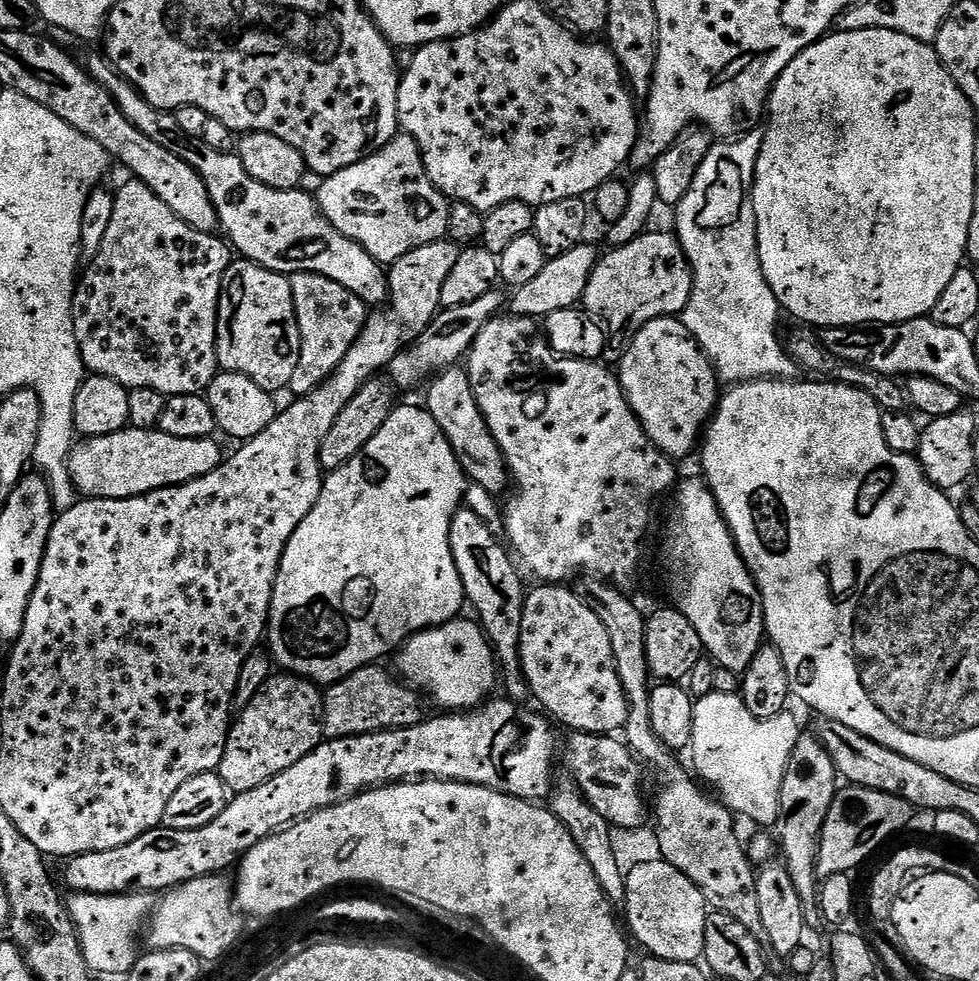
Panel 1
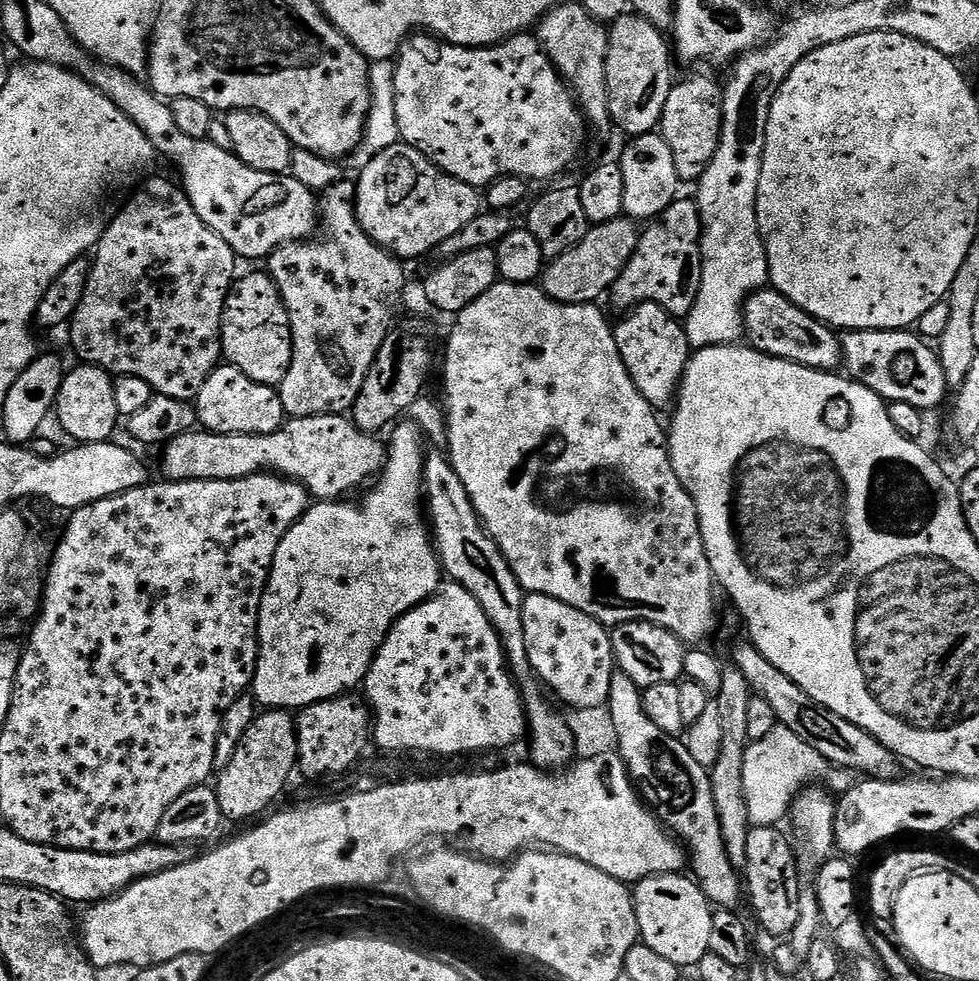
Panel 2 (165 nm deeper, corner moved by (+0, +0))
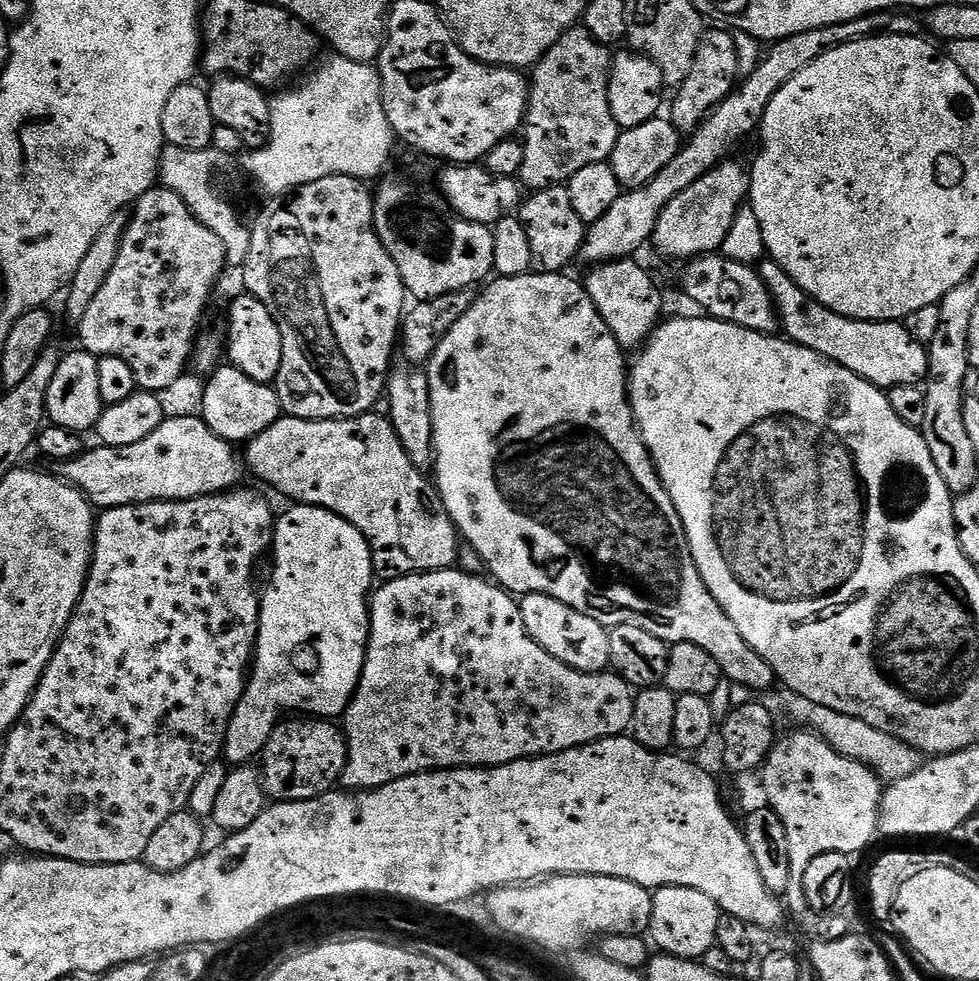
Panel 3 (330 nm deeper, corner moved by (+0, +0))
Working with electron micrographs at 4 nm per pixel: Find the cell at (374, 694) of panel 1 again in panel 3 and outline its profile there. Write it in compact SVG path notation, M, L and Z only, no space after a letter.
M288 718L277 724L270 734L262 753L263 760L265 797L272 802L302 802L324 796L341 783L348 764L348 743L343 727L331 719Z

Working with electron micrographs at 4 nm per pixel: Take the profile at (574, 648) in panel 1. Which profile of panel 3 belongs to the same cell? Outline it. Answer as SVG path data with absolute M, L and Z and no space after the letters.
M537 592L520 596L518 603L530 638L534 638L546 654L554 654L558 662L566 662L566 666L579 672L602 672L609 667L609 629L594 622L594 618L586 618L586 614L578 614L578 610L558 602L553 596Z

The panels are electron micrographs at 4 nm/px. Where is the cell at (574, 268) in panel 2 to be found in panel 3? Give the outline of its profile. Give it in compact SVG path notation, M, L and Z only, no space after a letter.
M885 10L882 12L873 12L871 16L859 16L856 20L850 22L842 22L834 26L822 26L818 30L806 30L802 34L794 34L785 40L777 40L771 45L772 48L763 53L756 69L747 73L739 81L738 90L733 91L723 102L715 108L707 118L698 127L695 132L691 133L692 140L683 145L674 158L670 158L670 162L666 162L666 166L662 166L659 174L653 178L646 186L641 188L629 188L621 191L618 202L614 202L614 206L610 206L610 210L606 210L606 214L602 214L602 218L598 218L598 222L587 225L584 234L584 245L580 248L579 259L585 260L588 266L597 264L609 264L611 260L627 260L635 257L636 251L643 244L647 245L652 239L652 235L656 233L658 226L658 218L662 214L662 210L673 200L682 190L686 190L690 186L694 186L694 182L698 182L698 178L702 178L708 172L712 172L715 168L719 168L724 156L739 140L744 140L748 135L755 133L759 129L762 118L766 114L766 106L770 106L770 98L774 98L774 94L778 94L778 90L782 86L786 86L786 82L790 82L790 78L794 78L794 74L798 74L810 62L814 62L822 53L830 51L832 48L838 47L840 44L849 44L851 40L864 40L867 36L920 36L922 28L915 24L912 20L907 20L905 13L900 10Z

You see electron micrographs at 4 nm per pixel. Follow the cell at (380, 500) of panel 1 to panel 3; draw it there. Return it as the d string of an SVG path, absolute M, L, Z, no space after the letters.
M296 504L289 512L279 513L272 533L271 556L272 585L263 589L260 598L260 629L256 635L254 663L224 735L222 756L232 766L247 765L255 756L257 759L285 714L307 714L312 718L343 717L366 662L370 593L374 588L372 547L366 537L353 524L330 510L316 508L313 504Z

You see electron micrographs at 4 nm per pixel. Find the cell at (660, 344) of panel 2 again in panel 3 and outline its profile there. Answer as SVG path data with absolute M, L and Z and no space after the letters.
M635 259L611 260L609 264L597 264L586 279L588 297L594 302L594 310L602 314L602 322L614 334L614 338L625 350L643 349L648 337L661 323L660 311L664 308L664 300L660 297L660 288L652 281L652 276Z

